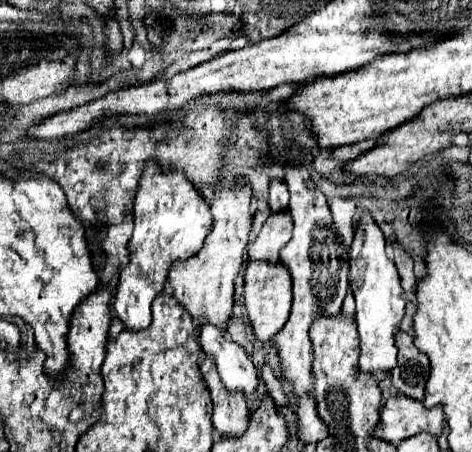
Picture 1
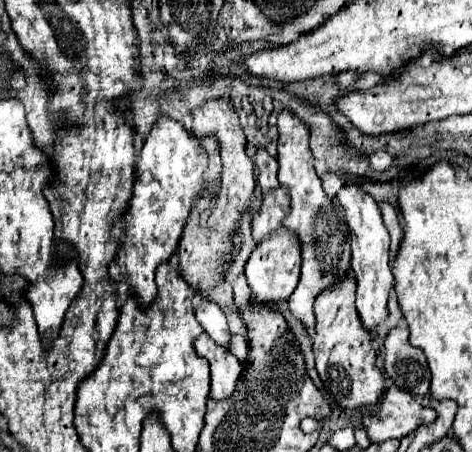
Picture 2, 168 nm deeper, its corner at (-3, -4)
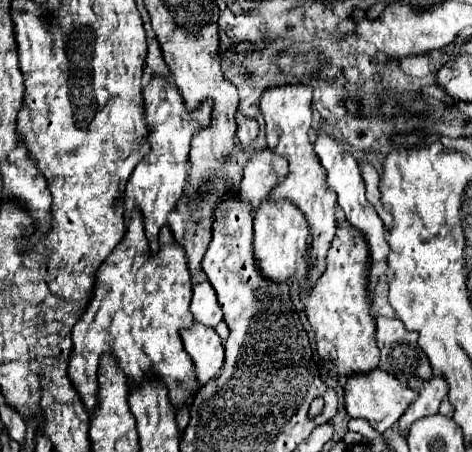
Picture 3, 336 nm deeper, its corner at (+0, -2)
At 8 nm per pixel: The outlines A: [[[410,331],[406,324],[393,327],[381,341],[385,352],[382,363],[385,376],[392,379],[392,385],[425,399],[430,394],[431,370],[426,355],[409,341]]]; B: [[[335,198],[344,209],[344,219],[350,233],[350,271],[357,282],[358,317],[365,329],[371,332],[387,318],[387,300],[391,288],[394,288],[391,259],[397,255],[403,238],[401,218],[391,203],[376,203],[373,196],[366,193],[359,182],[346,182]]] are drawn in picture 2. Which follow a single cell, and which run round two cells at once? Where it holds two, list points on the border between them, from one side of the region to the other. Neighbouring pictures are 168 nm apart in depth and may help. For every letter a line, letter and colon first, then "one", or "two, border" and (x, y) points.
A: one
B: two, border (378, 204), (383, 224), (389, 235), (389, 256), (391, 258)

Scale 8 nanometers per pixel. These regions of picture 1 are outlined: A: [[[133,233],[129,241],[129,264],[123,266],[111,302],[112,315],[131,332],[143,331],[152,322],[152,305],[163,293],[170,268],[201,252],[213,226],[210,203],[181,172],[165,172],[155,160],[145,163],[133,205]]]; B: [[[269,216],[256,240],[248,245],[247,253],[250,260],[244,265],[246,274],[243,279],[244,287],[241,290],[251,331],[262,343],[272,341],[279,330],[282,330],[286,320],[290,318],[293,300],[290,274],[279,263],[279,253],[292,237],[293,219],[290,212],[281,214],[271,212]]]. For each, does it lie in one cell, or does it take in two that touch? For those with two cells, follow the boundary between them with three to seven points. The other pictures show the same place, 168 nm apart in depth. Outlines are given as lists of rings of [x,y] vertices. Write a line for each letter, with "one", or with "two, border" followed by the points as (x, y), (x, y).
A: one
B: two, border (249, 262), (258, 260), (269, 263), (272, 266), (278, 263)

